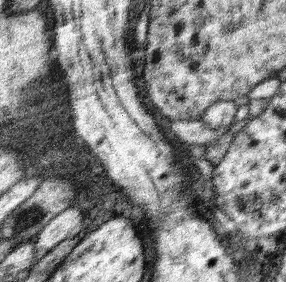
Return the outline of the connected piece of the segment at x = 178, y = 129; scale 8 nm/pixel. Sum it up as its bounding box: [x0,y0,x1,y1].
[169,120,229,145]

